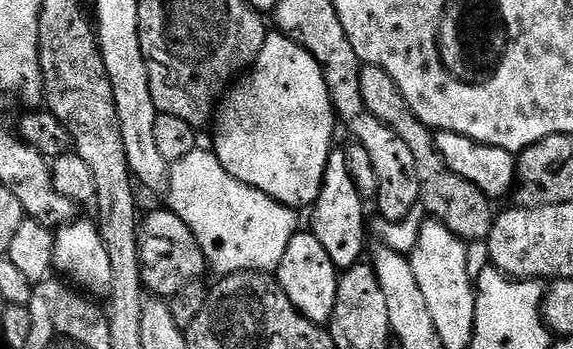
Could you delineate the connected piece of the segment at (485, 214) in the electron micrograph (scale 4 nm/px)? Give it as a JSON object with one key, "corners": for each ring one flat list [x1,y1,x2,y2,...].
{"corners":[[369,63,362,65,360,72,360,95,363,98,365,107,373,116,396,131,401,138,406,139,408,147,411,148,416,156,417,162,421,164,422,187,429,190,429,187,439,183,439,198,426,197,424,199,423,205,426,211,434,219,440,220,461,241,471,244,479,240,481,242,486,241,496,218,495,209,493,210,492,208,494,206,492,201,479,188,471,184,470,181,463,180,457,174,445,168,434,143,429,142,429,144,425,145,428,133,410,112,409,105,407,105,405,98,399,92,398,86,391,80,390,74,384,72,377,65]]}

